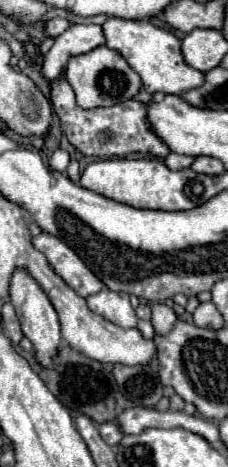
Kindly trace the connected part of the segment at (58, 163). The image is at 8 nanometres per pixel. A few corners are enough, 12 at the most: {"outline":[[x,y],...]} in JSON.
{"outline":[[63,149],[51,155],[51,169],[65,173],[69,153]]}

